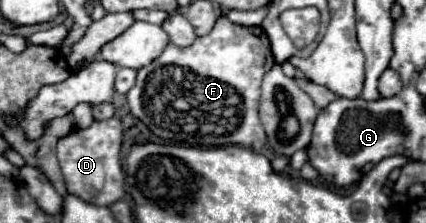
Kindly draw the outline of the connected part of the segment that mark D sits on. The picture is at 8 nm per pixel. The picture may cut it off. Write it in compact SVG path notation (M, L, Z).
M119 118L93 122L85 130L73 130L71 134L59 138L57 158L59 158L61 172L65 176L67 190L99 206L111 206L113 202L121 200L125 196L125 174L121 168L121 142L123 142L123 124Z

